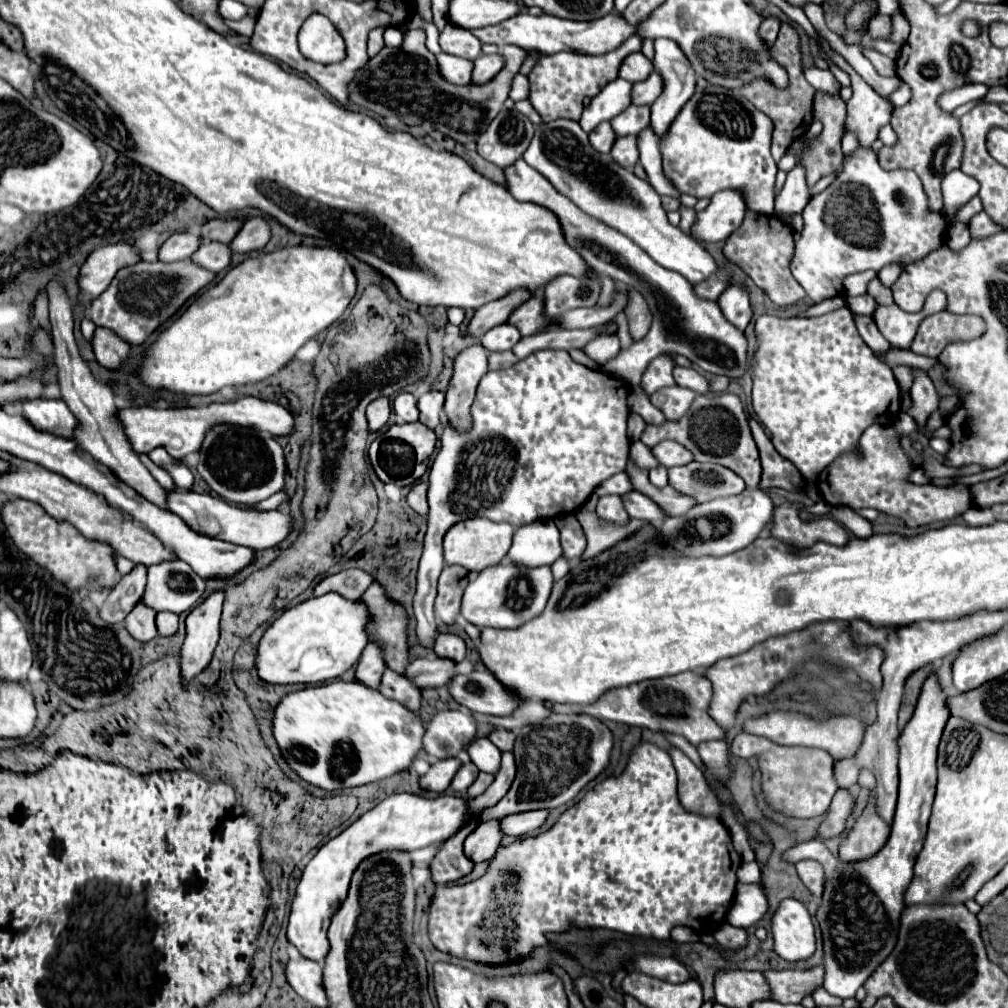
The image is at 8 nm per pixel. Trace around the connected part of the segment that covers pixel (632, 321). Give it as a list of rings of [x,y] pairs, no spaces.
[[[628,287],[628,291],[630,291],[630,303],[626,307],[626,317],[628,317],[628,325],[630,325],[630,335],[634,341],[640,341],[650,329],[652,313],[648,311],[648,305],[640,293],[636,293],[630,287]]]

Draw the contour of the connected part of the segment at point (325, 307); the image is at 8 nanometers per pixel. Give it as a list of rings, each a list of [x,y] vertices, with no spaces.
[[[296,245],[296,247],[284,247],[284,249],[276,249],[266,253],[264,257],[254,257],[254,259],[246,259],[244,263],[236,265],[234,269],[230,269],[224,279],[216,285],[212,285],[210,289],[206,289],[184,313],[180,319],[176,319],[170,329],[166,329],[158,341],[150,347],[148,357],[142,363],[142,381],[152,389],[166,389],[178,395],[208,395],[214,391],[220,391],[226,385],[244,385],[244,383],[256,383],[256,381],[264,381],[268,377],[272,377],[274,373],[278,373],[284,365],[288,365],[292,361],[292,357],[296,355],[296,351],[310,341],[314,335],[318,335],[320,331],[324,331],[326,327],[330,327],[350,305],[352,297],[356,295],[356,287],[358,287],[358,279],[356,273],[352,269],[352,265],[346,261],[346,257],[334,249],[334,247],[306,247],[306,245]]]

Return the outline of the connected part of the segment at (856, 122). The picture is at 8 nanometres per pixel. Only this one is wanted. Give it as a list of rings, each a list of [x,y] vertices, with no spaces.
[[[820,36],[823,49],[830,57],[832,63],[836,63],[842,71],[846,71],[852,79],[852,97],[848,101],[848,117],[846,117],[846,131],[858,133],[860,145],[870,147],[870,143],[878,137],[878,129],[890,123],[892,105],[876,95],[876,91],[844,61],[842,55],[836,55],[828,43]]]

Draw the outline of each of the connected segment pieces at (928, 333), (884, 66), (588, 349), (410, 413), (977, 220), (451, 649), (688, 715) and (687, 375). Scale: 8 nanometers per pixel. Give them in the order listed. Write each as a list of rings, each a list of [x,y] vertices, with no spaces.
[[[947,311],[930,315],[924,325],[920,325],[912,351],[928,357],[938,357],[946,345],[954,341],[972,341],[984,335],[984,319],[972,315],[954,315]]]
[[[862,47],[862,53],[864,53],[864,57],[874,65],[874,69],[876,69],[880,75],[884,75],[884,77],[894,77],[894,75],[896,75],[894,61],[892,61],[890,57],[886,57],[886,55],[882,55],[882,53],[874,51],[874,49],[868,49],[868,47]]]
[[[596,337],[592,343],[586,343],[582,351],[592,359],[592,361],[608,361],[620,351],[620,341],[618,337]]]
[[[400,393],[396,399],[394,399],[394,413],[396,413],[396,419],[398,423],[412,423],[412,421],[418,421],[420,417],[420,411],[416,407],[416,397],[412,393]]]
[[[984,211],[970,219],[970,233],[972,233],[972,237],[986,237],[986,235],[992,235],[996,231],[1000,231],[1000,227],[996,227],[996,223],[992,223],[988,219],[988,215],[984,215]]]
[[[440,633],[434,643],[434,653],[436,653],[436,657],[460,663],[466,657],[466,643],[458,635]]]
[[[680,673],[680,675],[672,675],[668,679],[652,679],[648,683],[636,683],[632,687],[622,687],[620,691],[612,691],[612,695],[604,695],[604,699],[600,699],[600,703],[592,703],[592,705],[556,703],[546,709],[550,709],[552,713],[585,713],[596,717],[596,719],[610,719],[610,721],[618,721],[618,723],[626,723],[626,725],[634,725],[634,727],[648,727],[652,731],[670,731],[670,733],[684,735],[692,745],[698,745],[708,739],[724,739],[726,741],[726,735],[720,729],[720,725],[716,721],[712,721],[710,715],[706,713],[710,699],[712,699],[712,691],[710,691],[710,681],[706,677],[702,677],[698,673]]]
[[[676,365],[672,375],[676,379],[676,385],[688,387],[688,389],[692,389],[696,393],[708,393],[708,381],[700,373],[696,373],[694,369],[684,369],[684,367]]]

